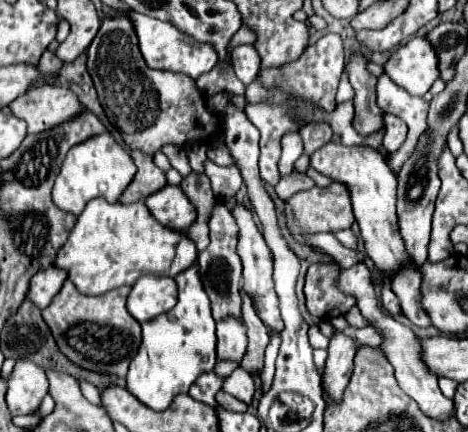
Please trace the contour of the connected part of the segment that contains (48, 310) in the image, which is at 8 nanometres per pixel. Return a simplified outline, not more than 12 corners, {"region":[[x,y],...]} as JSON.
{"region":[[67,279],[43,319],[75,365],[127,375],[141,325],[131,287],[79,293]]}

